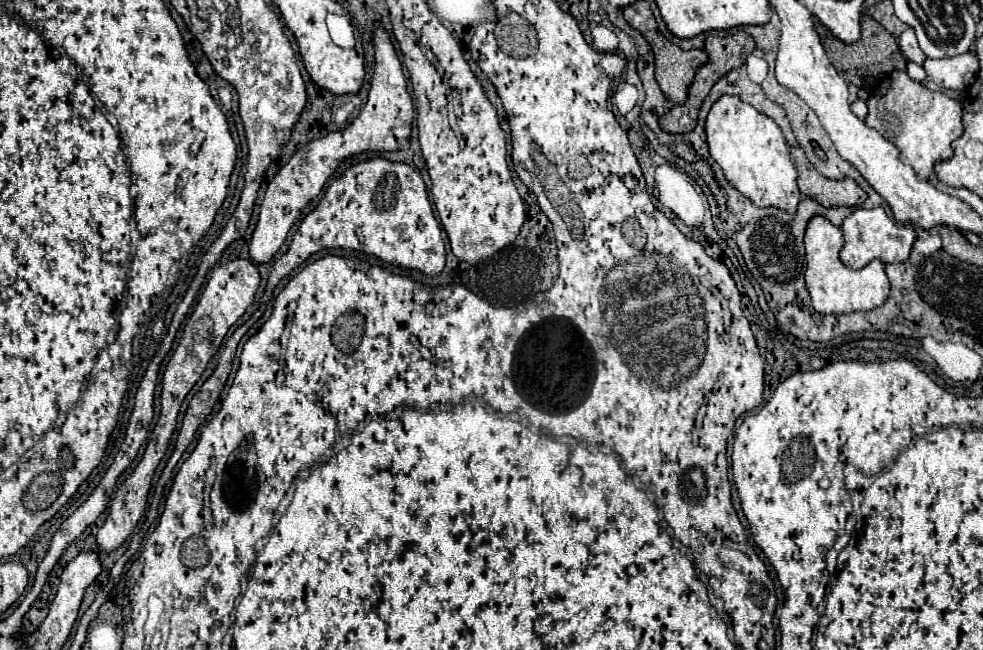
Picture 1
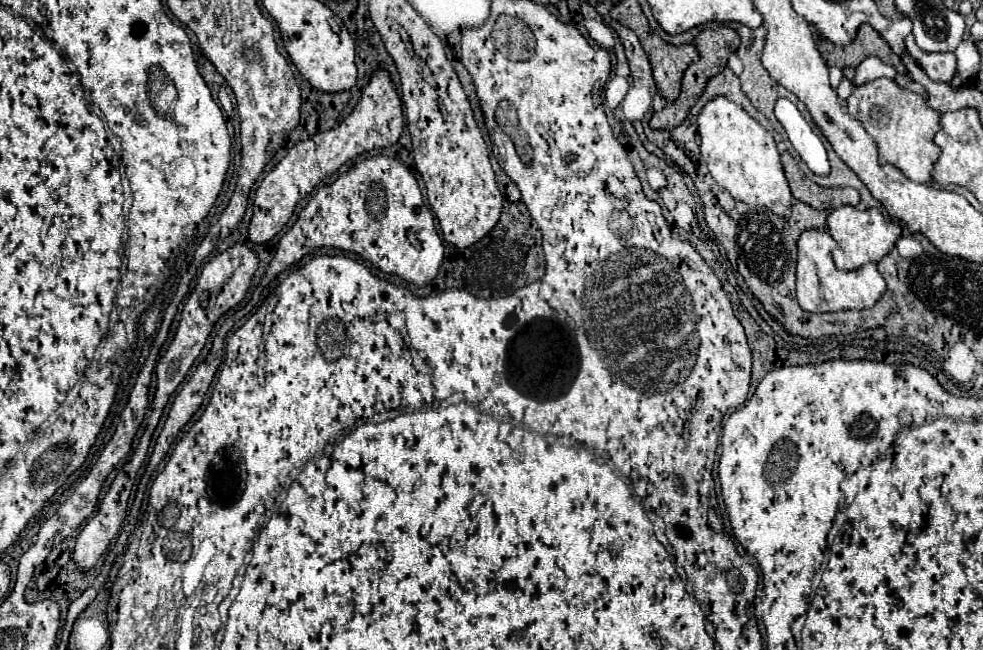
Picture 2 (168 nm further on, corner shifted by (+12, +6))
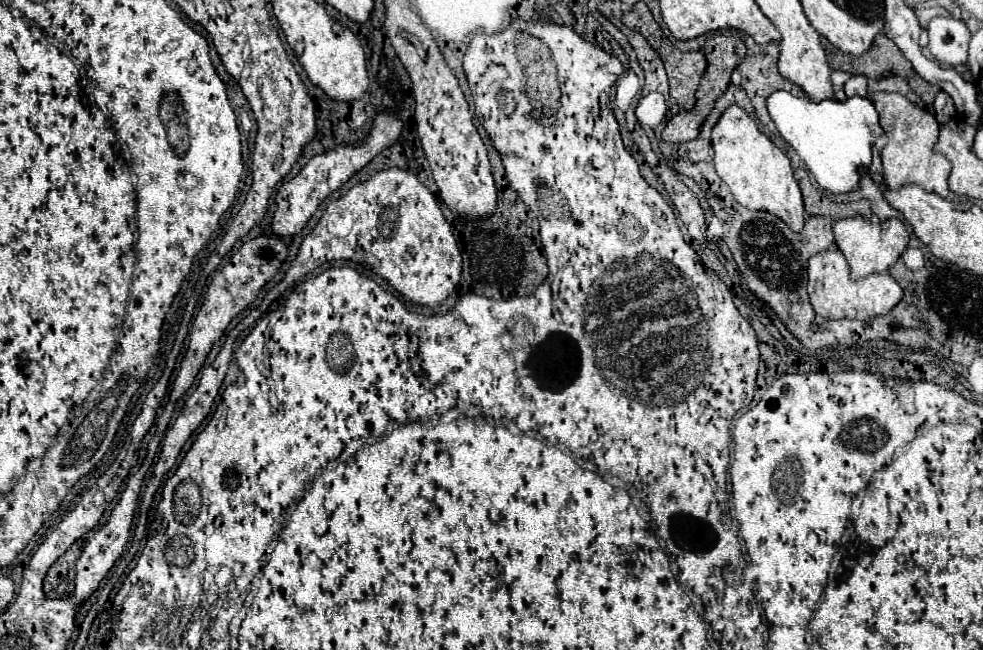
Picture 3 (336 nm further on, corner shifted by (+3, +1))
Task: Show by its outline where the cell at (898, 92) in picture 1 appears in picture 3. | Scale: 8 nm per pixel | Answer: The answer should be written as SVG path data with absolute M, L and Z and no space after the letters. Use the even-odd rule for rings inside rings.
M878 92L874 98L874 104L878 104L878 114L880 114L880 124L886 130L888 142L882 150L882 166L884 166L884 180L890 190L898 190L906 184L918 184L926 192L934 192L942 198L950 196L948 190L948 176L950 176L950 162L946 156L934 152L934 144L938 142L938 122L936 118L906 100L902 94L886 94Z

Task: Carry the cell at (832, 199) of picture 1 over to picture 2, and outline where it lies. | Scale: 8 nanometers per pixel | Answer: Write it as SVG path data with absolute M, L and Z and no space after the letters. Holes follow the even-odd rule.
M785 151L781 155L785 177L789 181L791 193L797 201L811 205L813 209L837 209L843 205L857 205L859 193L853 187L831 187L825 189L803 175L797 163L793 163L793 155Z

